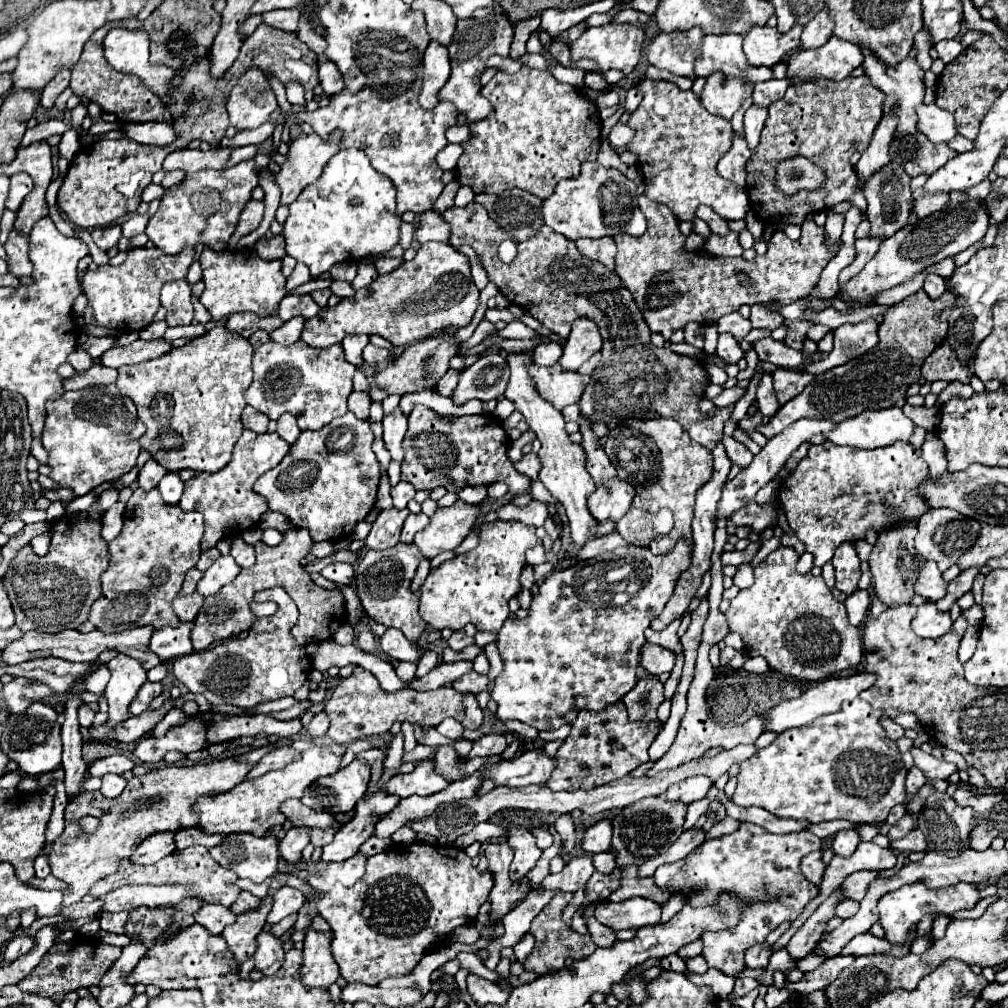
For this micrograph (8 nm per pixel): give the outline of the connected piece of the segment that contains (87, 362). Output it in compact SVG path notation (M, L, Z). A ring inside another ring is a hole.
M76 349L74 353L68 355L68 363L76 369L76 373L80 373L80 371L88 371L94 365L94 359L84 349Z

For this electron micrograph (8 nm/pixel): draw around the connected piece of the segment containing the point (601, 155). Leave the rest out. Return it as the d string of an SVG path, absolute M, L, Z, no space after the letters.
M608 139L602 141L596 160L605 167L618 169L623 174L628 169L628 166L621 162L619 154L610 145Z

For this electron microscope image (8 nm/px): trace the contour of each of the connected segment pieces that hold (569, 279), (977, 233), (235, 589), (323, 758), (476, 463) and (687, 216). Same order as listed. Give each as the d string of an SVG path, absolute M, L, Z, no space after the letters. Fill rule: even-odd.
M472 201L462 209L450 207L450 209L446 209L444 217L452 223L448 243L452 247L458 247L458 245L474 247L474 251L482 257L482 265L484 265L488 277L498 285L502 295L511 304L524 307L546 329L554 331L558 337L564 339L568 335L568 329L572 327L572 323L580 317L588 317L598 325L600 335L602 335L602 359L604 361L600 361L600 367L596 367L596 373L592 373L592 381L584 389L584 395L580 399L580 415L584 419L588 419L590 423L598 423L598 421L606 421L608 417L620 417L624 413L626 413L626 417L642 419L646 413L656 411L658 417L676 419L688 431L690 439L700 443L708 451L712 451L722 441L722 437L724 437L722 429L724 429L724 423L730 419L734 405L722 407L716 411L714 417L702 421L698 403L704 399L704 391L710 385L706 365L696 357L684 357L670 349L656 347L650 343L650 329L646 327L646 321L642 319L642 313L638 311L630 291L622 285L620 277L614 271L608 271L598 261L592 261L592 259L586 259L584 255L580 255L574 241L566 239L564 235L558 235L556 231L550 231L550 227L542 227L534 237L530 237L524 243L518 243L518 257L514 259L514 263L504 265L504 263L500 263L500 259L496 255L498 245L504 241L504 231L490 219L488 211L482 205Z
M954 191L950 193L950 205L944 211L924 217L918 221L918 225L904 227L896 235L882 241L878 253L866 263L866 267L858 275L854 275L848 283L840 287L836 297L846 299L846 311L850 313L870 307L876 303L876 297L882 291L898 287L906 279L912 279L918 273L926 271L930 265L936 265L942 259L956 255L968 249L970 245L978 243L984 237L986 227L988 227L988 213L980 205L980 199L968 199L966 193Z
M292 527L284 533L284 541L278 547L268 547L264 543L256 543L256 565L250 569L242 569L238 577L224 585L218 593L208 597L202 605L202 611L198 613L194 621L194 631L192 631L192 645L194 651L204 651L216 641L224 641L230 637L238 637L242 631L250 629L254 623L254 615L250 613L250 601L256 591L280 585L286 589L286 593L294 599L298 605L298 621L294 625L294 639L300 645L308 643L320 643L324 639L330 639L332 633L346 623L346 607L344 607L344 597L340 593L328 591L312 583L310 575L302 569L300 561L308 555L308 549L312 545L312 537L306 529L302 527Z
M312 743L306 751L300 753L298 759L288 763L284 769L278 771L268 771L266 775L250 781L242 781L238 787L232 791L220 793L216 797L202 797L196 803L196 811L200 813L198 827L204 833L252 833L258 837L270 835L268 829L272 825L284 823L280 821L280 803L286 801L288 797L302 797L306 787L314 783L314 779L324 777L324 775L334 775L340 769L342 755L332 753L328 745L316 745Z
M416 405L410 413L410 427L406 431L402 447L402 479L412 483L416 489L430 491L442 485L448 491L458 493L468 485L478 487L502 481L508 485L508 493L526 495L532 483L530 477L514 471L514 465L506 455L508 435L502 427L502 421L490 413L454 417L452 421L444 421L426 405Z
M642 79L636 87L644 99L628 121L636 129L628 149L638 155L640 169L644 167L646 195L658 203L666 203L680 221L692 221L700 205L712 207L728 221L744 219L750 209L746 191L728 183L716 171L718 159L726 155L734 137L730 121L710 115L692 91L680 91L670 81Z

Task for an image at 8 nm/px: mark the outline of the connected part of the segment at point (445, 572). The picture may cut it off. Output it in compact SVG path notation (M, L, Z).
M502 519L492 521L492 523L480 523L478 545L472 551L458 555L450 561L444 561L436 571L428 573L428 579L422 585L422 595L420 595L420 617L438 631L442 629L456 631L472 623L476 625L478 631L496 633L510 615L508 601L516 597L516 593L520 591L520 573L526 565L526 551L536 547L536 543L538 543L536 529L530 525L524 525L518 521L502 521Z

